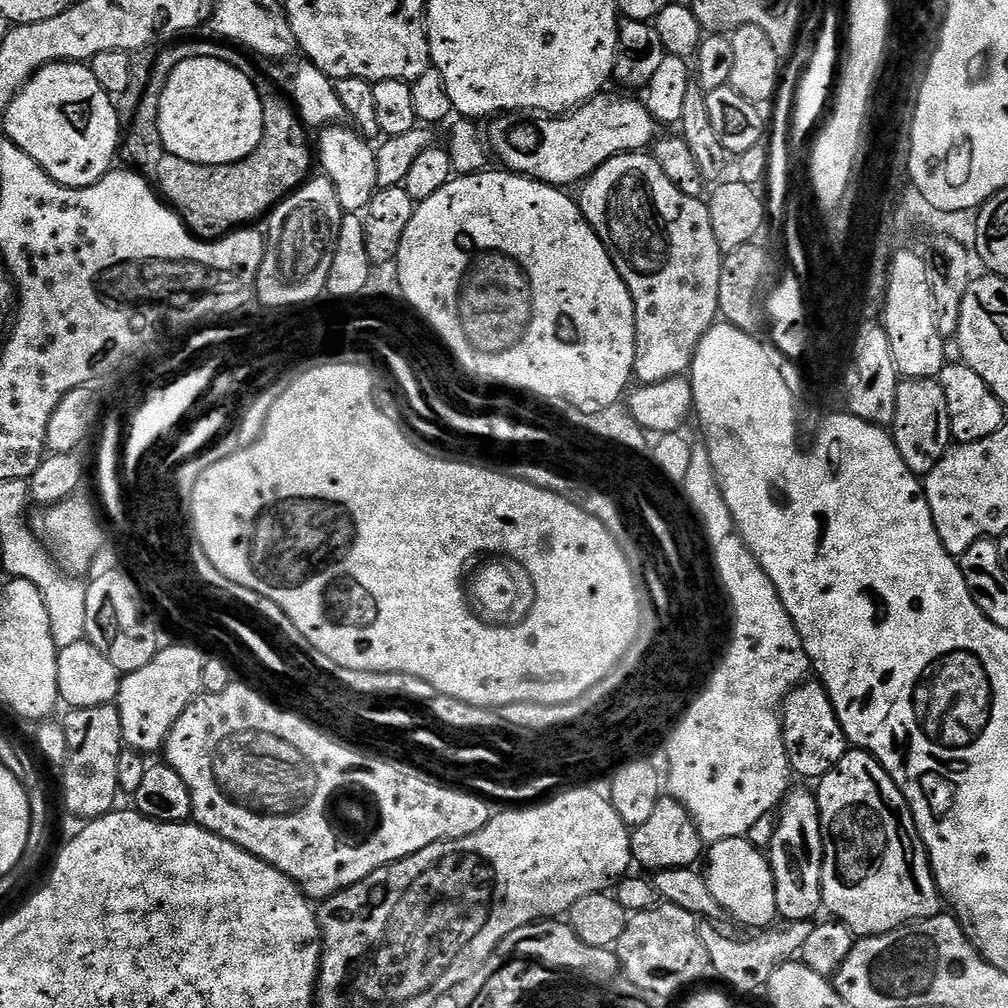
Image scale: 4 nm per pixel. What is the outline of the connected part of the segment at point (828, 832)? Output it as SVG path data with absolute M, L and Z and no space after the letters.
M849 750L815 785L814 795L816 805L820 811L820 833L824 839L824 861L822 862L822 878L820 879L820 898L825 909L829 908L833 912L835 919L839 923L846 925L852 931L853 937L863 938L866 936L877 936L886 934L890 930L900 928L904 924L911 924L913 920L925 920L931 916L939 916L942 912L942 897L940 891L936 889L936 876L932 873L932 864L928 860L928 851L924 849L922 838L916 829L916 823L912 817L912 811L908 809L908 803L904 795L898 790L898 786L886 774L886 770L868 752L859 750Z

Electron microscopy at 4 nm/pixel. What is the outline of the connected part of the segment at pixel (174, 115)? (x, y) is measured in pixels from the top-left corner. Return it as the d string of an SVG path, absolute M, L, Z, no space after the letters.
M191 56L176 64L162 90L158 110L158 130L162 130L162 142L167 155L186 158L186 162L199 164L236 164L244 160L262 142L264 133L264 101L251 76L241 68L209 56Z

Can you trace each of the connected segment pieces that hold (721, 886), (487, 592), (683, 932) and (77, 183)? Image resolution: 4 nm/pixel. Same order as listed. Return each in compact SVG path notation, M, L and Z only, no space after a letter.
M739 836L711 845L707 849L706 860L707 856L708 869L703 869L702 875L710 888L710 894L714 896L714 902L718 902L725 917L733 916L738 923L752 928L748 930L764 930L777 923L772 864L761 849L755 848L748 839Z
M481 547L473 553L473 557L466 558L463 566L462 592L466 602L468 616L472 617L479 629L490 626L504 626L512 618L520 618L522 612L528 608L526 596L537 592L536 577L520 570L520 564L504 566L504 558L498 556L494 550Z
M661 902L650 910L629 915L626 930L622 930L614 951L620 961L620 972L628 975L634 987L652 996L672 996L710 972L698 917L673 904Z
M61 62L39 68L16 95L14 102L10 102L2 124L3 135L26 150L26 154L46 170L51 180L67 188L85 188L113 171L115 164L112 163L118 160L118 149L122 144L122 125L113 97L108 95L98 78L94 78L91 67L84 62Z

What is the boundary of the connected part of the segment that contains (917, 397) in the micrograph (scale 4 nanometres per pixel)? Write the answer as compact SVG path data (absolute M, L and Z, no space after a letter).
M939 379L906 380L896 385L898 406L894 406L894 422L890 425L890 435L902 454L902 462L910 466L915 476L926 478L938 466L938 462L948 452L953 443L950 430L950 410L946 410L946 394L942 394Z

